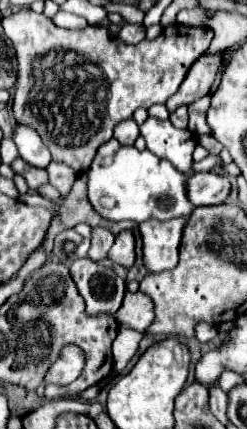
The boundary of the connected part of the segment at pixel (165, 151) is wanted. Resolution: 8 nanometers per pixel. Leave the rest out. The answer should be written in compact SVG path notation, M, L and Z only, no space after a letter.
M149 117L141 125L141 135L153 155L167 159L183 175L193 173L193 151L197 147L197 137L191 135L191 131L175 129L171 121Z

